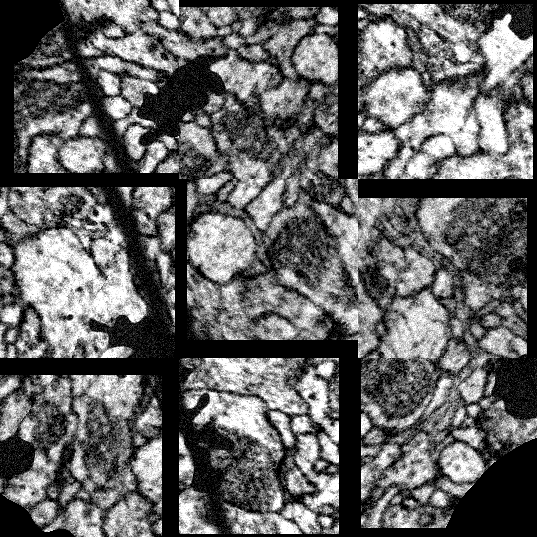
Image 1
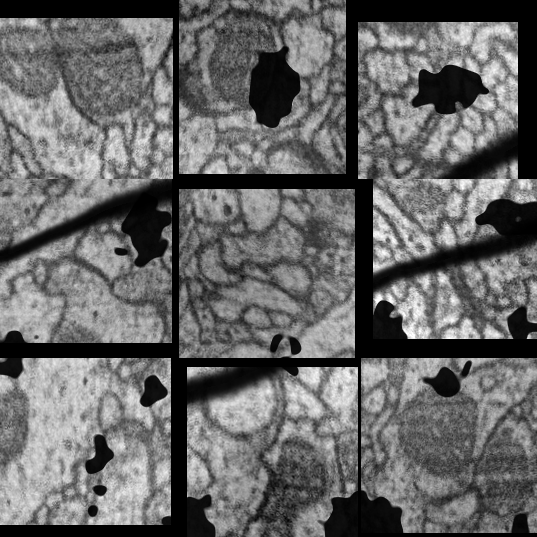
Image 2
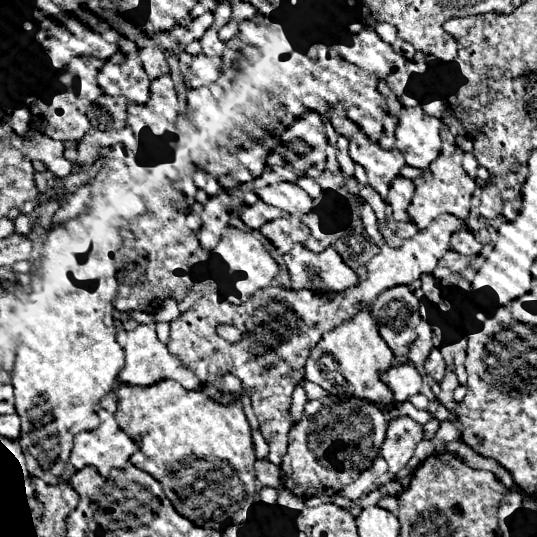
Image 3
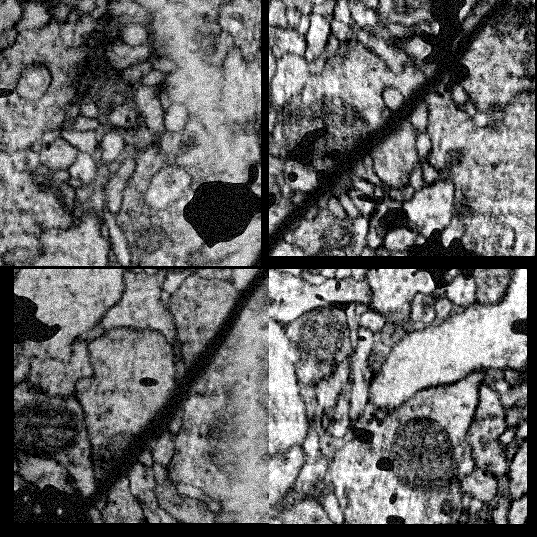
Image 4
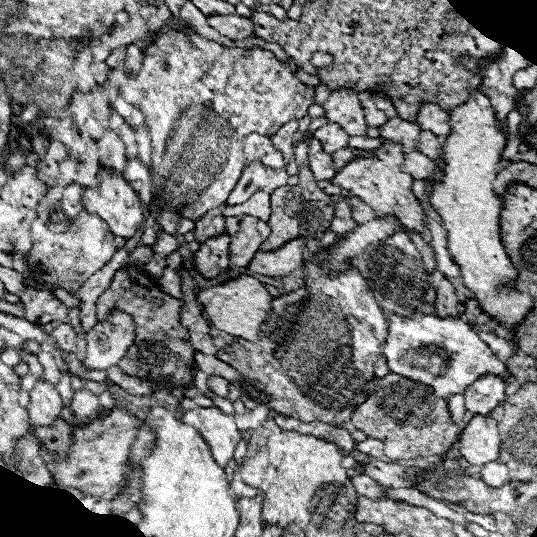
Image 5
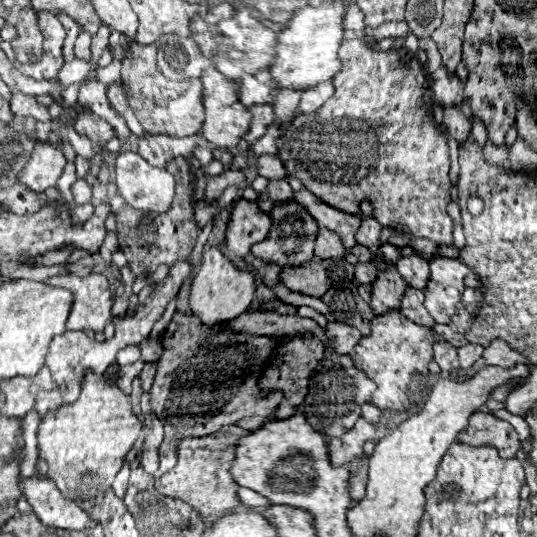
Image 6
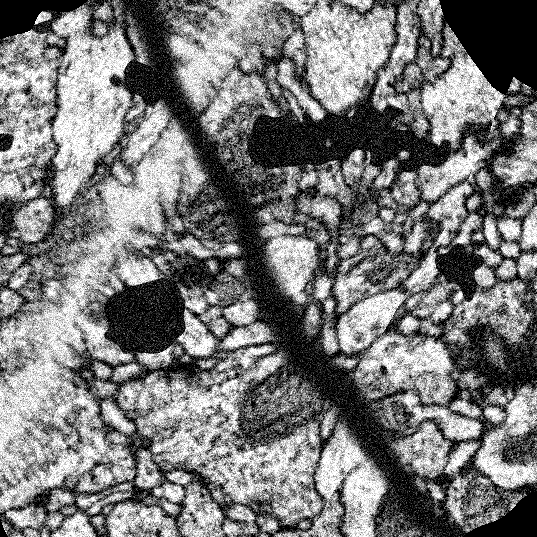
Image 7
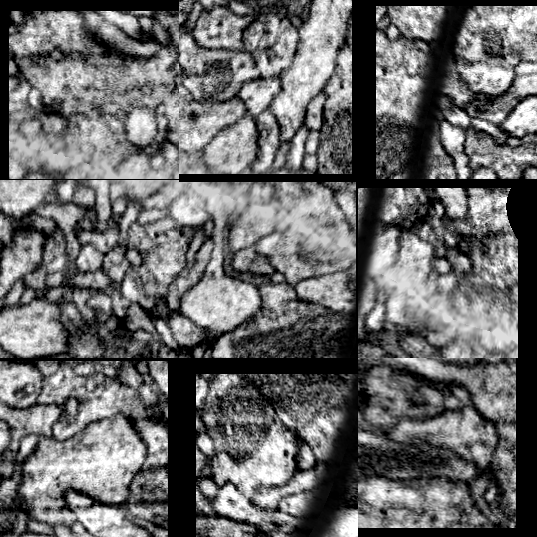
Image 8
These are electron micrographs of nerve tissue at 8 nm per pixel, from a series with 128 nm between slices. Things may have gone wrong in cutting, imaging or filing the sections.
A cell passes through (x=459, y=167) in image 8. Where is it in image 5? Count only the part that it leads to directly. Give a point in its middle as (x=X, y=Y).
(x=235, y=27)

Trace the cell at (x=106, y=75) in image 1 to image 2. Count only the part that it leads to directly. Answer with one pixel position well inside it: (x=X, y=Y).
(x=495, y=71)

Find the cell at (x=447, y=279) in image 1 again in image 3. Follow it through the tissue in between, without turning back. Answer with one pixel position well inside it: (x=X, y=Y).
(x=436, y=367)

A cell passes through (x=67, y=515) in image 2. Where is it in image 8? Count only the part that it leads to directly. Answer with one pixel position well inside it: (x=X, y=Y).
(x=27, y=188)

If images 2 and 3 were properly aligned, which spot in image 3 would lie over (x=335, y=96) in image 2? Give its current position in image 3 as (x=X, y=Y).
(x=442, y=400)

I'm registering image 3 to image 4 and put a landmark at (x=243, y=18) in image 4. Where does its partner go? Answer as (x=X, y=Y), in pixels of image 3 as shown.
(x=128, y=78)

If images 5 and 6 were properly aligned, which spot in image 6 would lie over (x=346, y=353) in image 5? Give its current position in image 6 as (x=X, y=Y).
(x=234, y=385)

